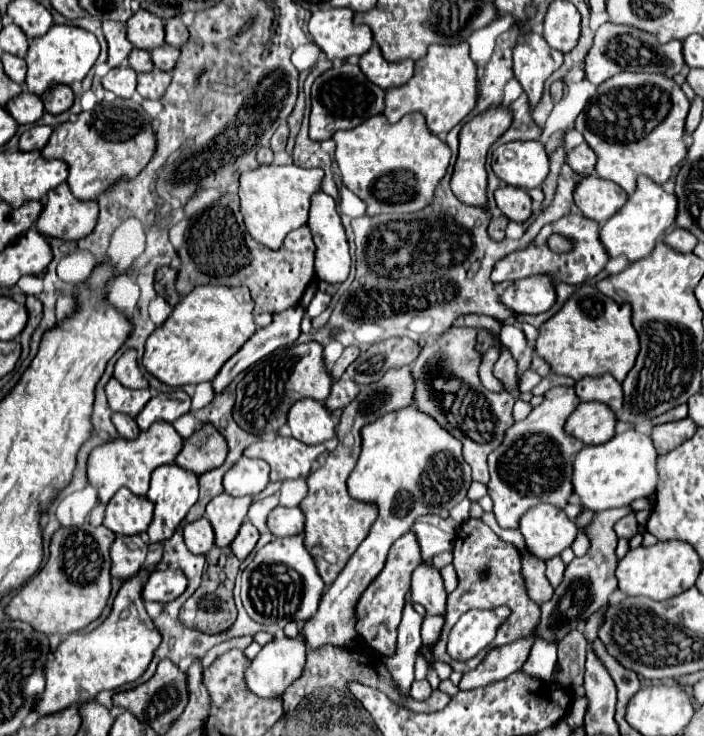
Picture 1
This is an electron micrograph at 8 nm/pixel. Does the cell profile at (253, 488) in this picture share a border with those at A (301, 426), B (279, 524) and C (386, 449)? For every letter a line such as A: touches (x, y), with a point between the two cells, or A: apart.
A: apart
B: apart
C: apart

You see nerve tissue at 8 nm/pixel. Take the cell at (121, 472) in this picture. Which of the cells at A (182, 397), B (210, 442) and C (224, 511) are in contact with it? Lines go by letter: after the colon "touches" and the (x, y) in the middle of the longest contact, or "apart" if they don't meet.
A: touches (157, 421)
B: touches (180, 450)
C: apart

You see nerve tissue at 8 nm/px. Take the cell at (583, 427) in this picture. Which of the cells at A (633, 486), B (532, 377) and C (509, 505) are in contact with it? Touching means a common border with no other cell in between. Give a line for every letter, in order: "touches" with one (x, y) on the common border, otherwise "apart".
A: touches (600, 443)
B: apart
C: touches (571, 433)

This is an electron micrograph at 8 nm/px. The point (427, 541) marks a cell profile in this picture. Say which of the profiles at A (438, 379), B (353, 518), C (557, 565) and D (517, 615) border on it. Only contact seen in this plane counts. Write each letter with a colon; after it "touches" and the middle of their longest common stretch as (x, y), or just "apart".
A: apart
B: apart
C: apart
D: touches (452, 542)

